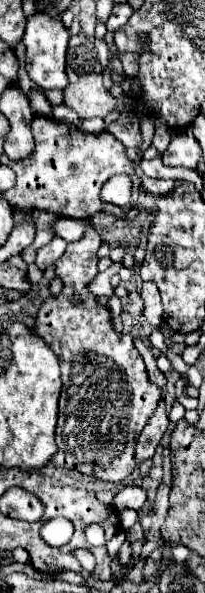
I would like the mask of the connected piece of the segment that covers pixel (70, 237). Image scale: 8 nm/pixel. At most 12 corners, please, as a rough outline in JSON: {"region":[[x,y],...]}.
{"region":[[59,219],[55,233],[65,241],[85,235],[85,223],[79,219]]}

